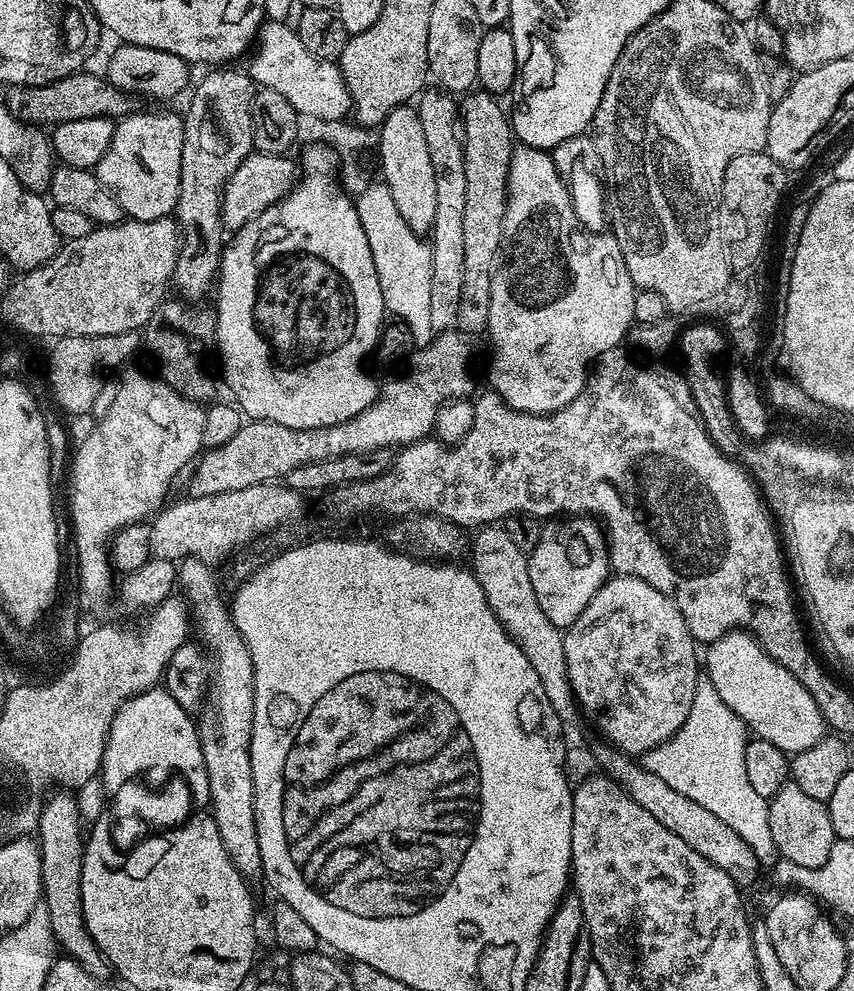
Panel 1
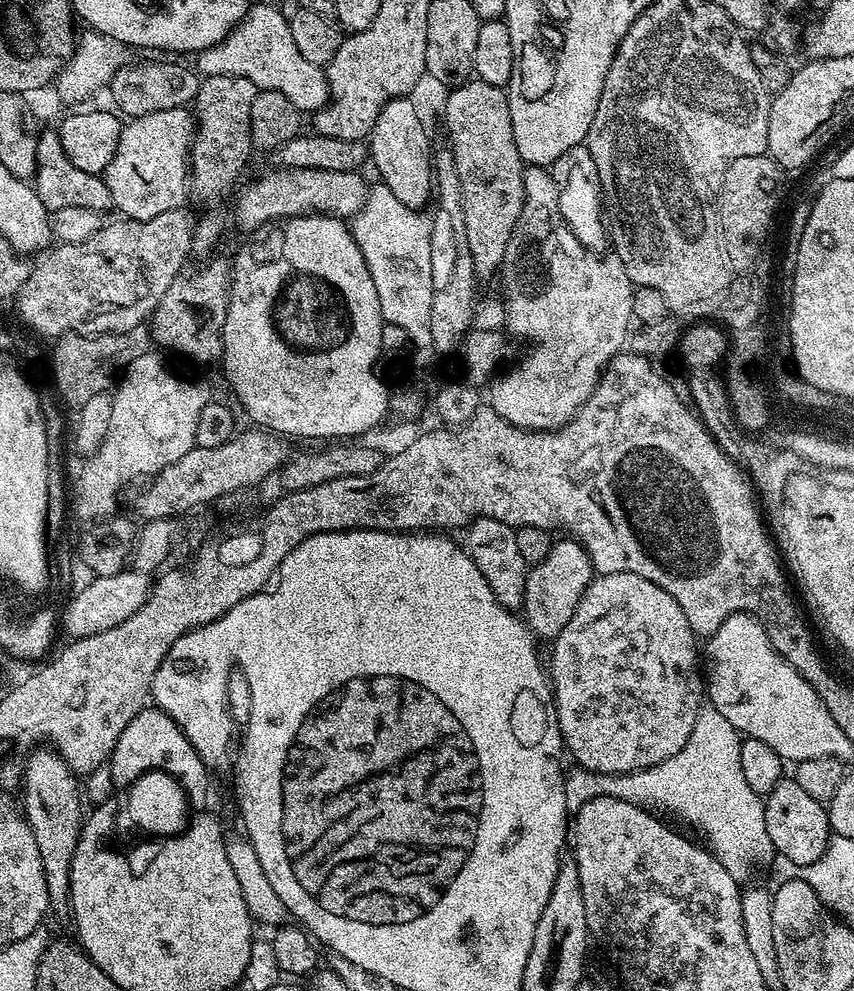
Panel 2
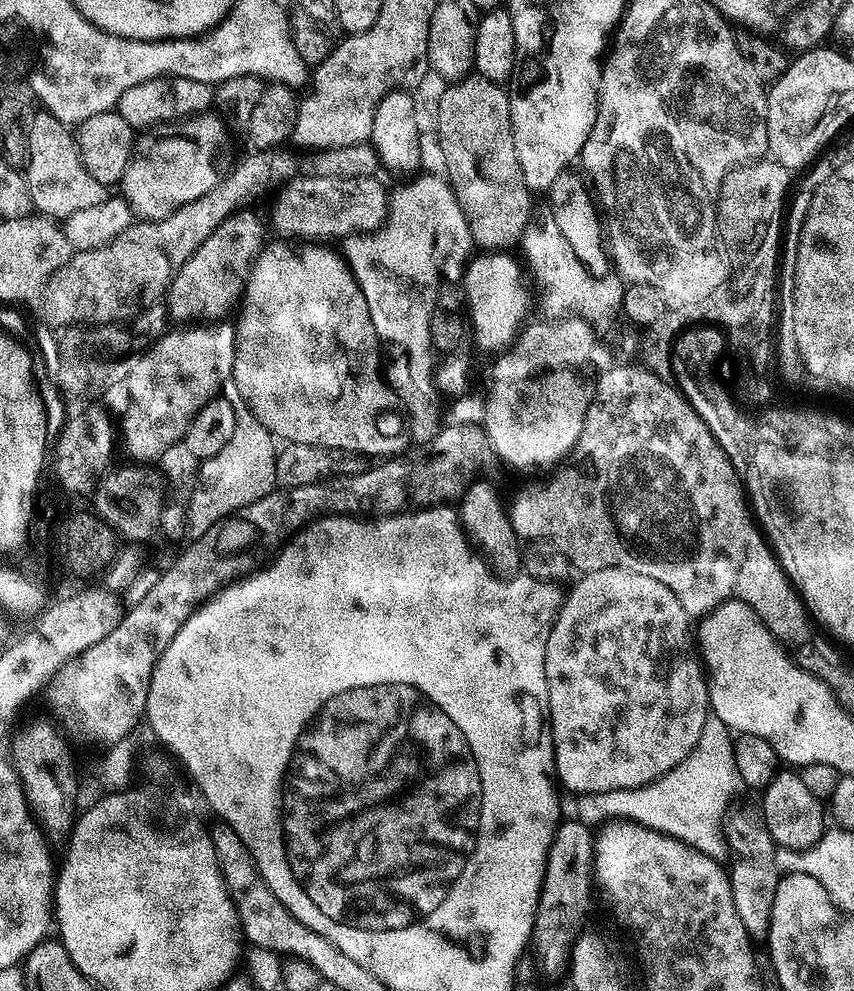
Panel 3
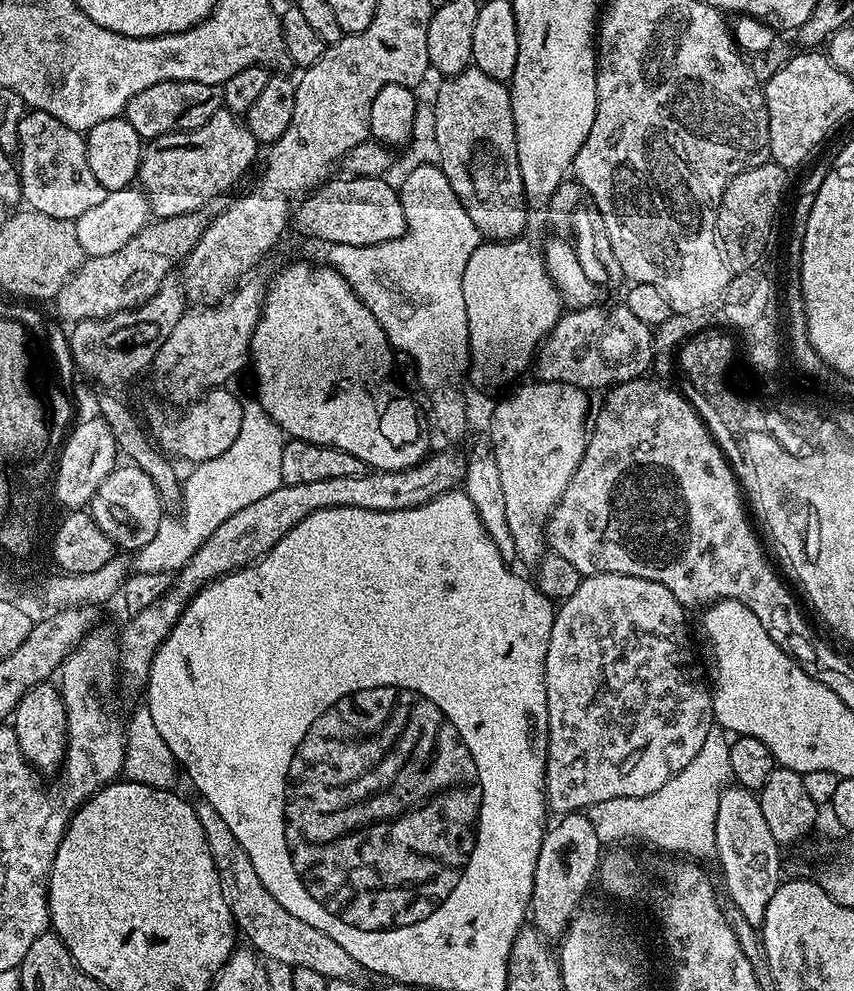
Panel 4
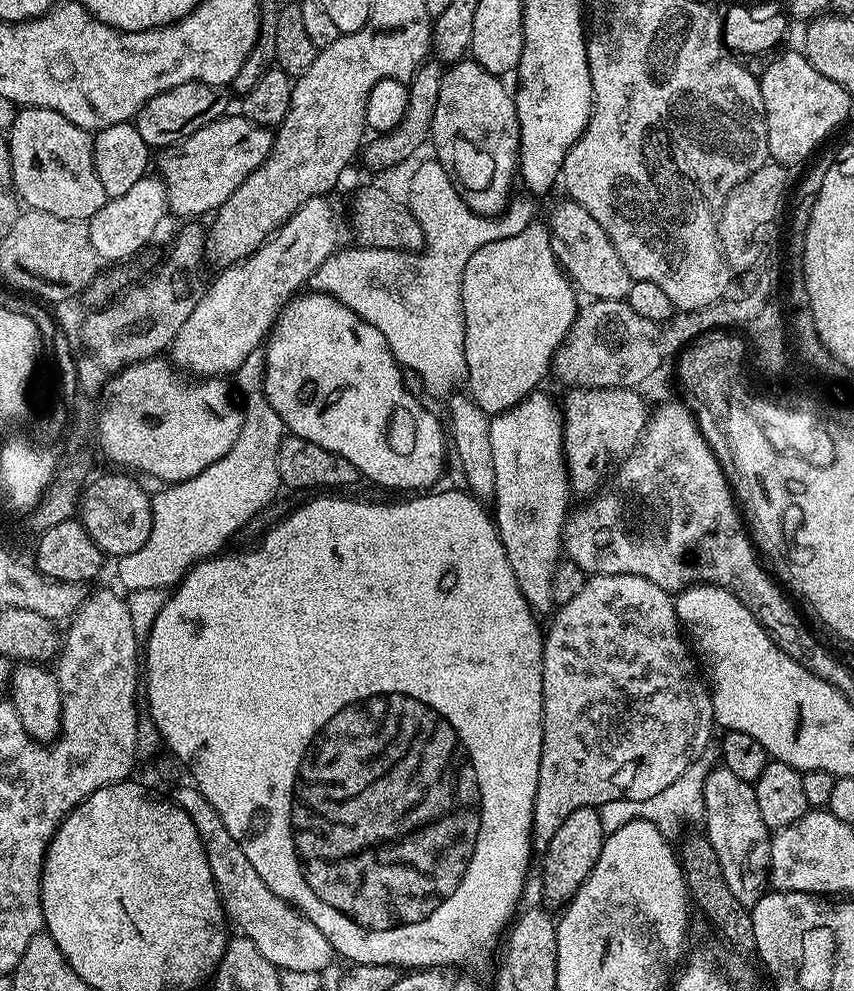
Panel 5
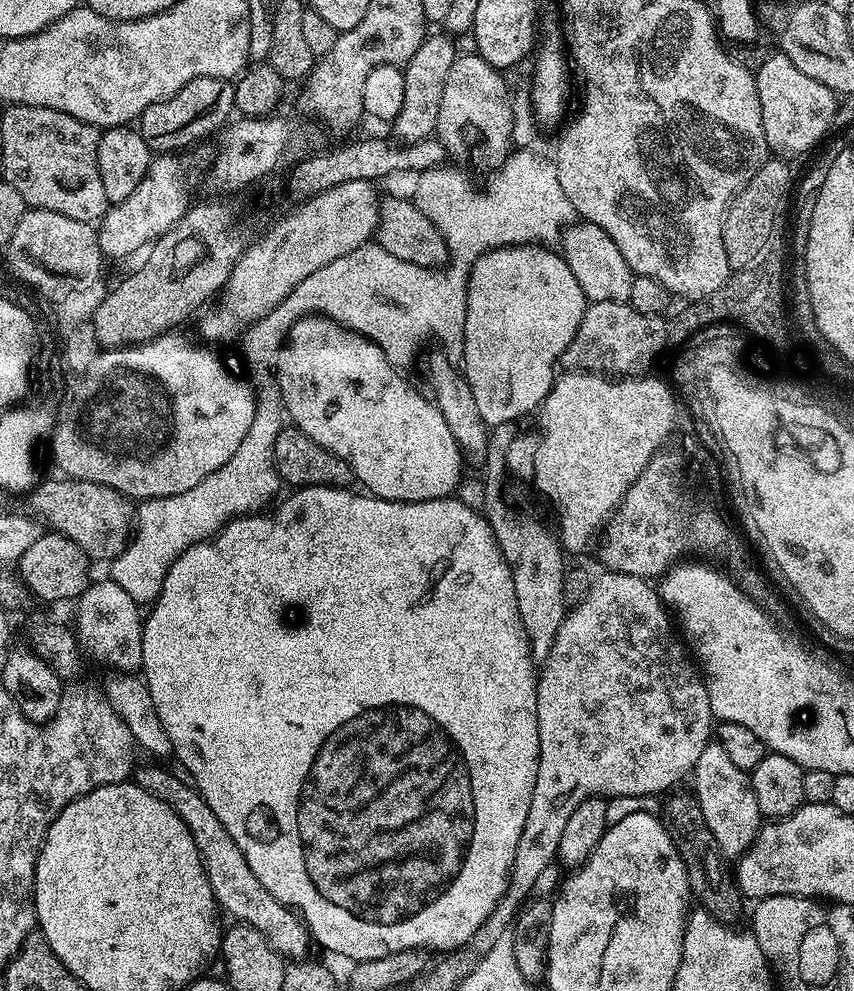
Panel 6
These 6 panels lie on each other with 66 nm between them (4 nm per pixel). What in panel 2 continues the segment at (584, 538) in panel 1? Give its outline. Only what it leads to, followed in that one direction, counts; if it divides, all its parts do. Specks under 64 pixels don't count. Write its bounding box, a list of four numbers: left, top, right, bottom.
[522,539,594,638]

